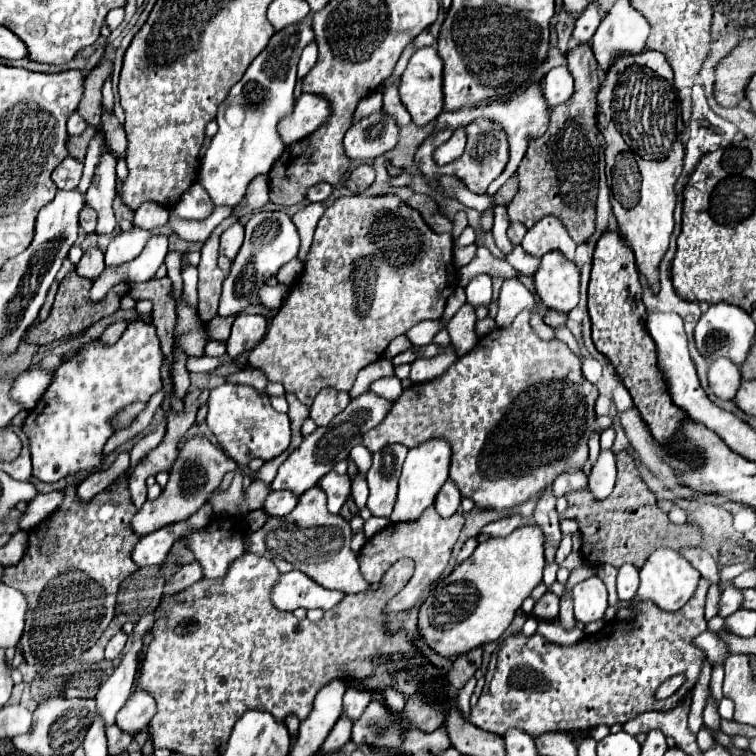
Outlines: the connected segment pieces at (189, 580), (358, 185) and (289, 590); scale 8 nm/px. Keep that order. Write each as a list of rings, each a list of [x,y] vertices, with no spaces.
[[[194,560],[190,564],[184,564],[178,572],[176,572],[176,578],[164,588],[164,594],[172,594],[174,590],[182,590],[182,588],[188,588],[188,584],[194,584],[202,578],[202,566]]]
[[[362,164],[362,166],[354,168],[354,170],[348,174],[344,186],[346,186],[350,192],[354,192],[354,194],[362,194],[372,182],[374,182],[374,166],[372,166],[372,164]]]
[[[298,570],[282,574],[272,592],[272,602],[282,610],[296,610],[302,606],[326,611],[337,605],[343,597],[340,590],[326,590]]]

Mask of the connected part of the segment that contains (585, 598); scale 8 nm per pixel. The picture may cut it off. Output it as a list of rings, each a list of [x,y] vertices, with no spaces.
[[[590,576],[570,588],[574,602],[574,616],[582,624],[602,620],[608,608],[608,592],[598,576]]]

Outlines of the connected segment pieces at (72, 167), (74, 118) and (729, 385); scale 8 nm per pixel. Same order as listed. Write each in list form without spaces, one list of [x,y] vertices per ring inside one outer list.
[[[64,158],[52,172],[52,180],[60,190],[68,190],[78,186],[80,176],[82,176],[82,162],[74,160],[74,158]]]
[[[74,112],[74,114],[68,118],[68,132],[70,132],[72,136],[74,136],[74,134],[82,134],[84,128],[86,128],[84,118],[82,118],[78,112]]]
[[[714,360],[708,368],[708,384],[712,394],[720,400],[732,400],[736,396],[738,384],[742,382],[738,366],[730,364],[730,360]]]

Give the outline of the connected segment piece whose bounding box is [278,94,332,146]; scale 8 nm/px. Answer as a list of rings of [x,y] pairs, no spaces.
[[[302,94],[296,100],[294,112],[282,120],[278,132],[286,146],[300,142],[302,138],[316,132],[332,116],[330,102],[318,94]]]

